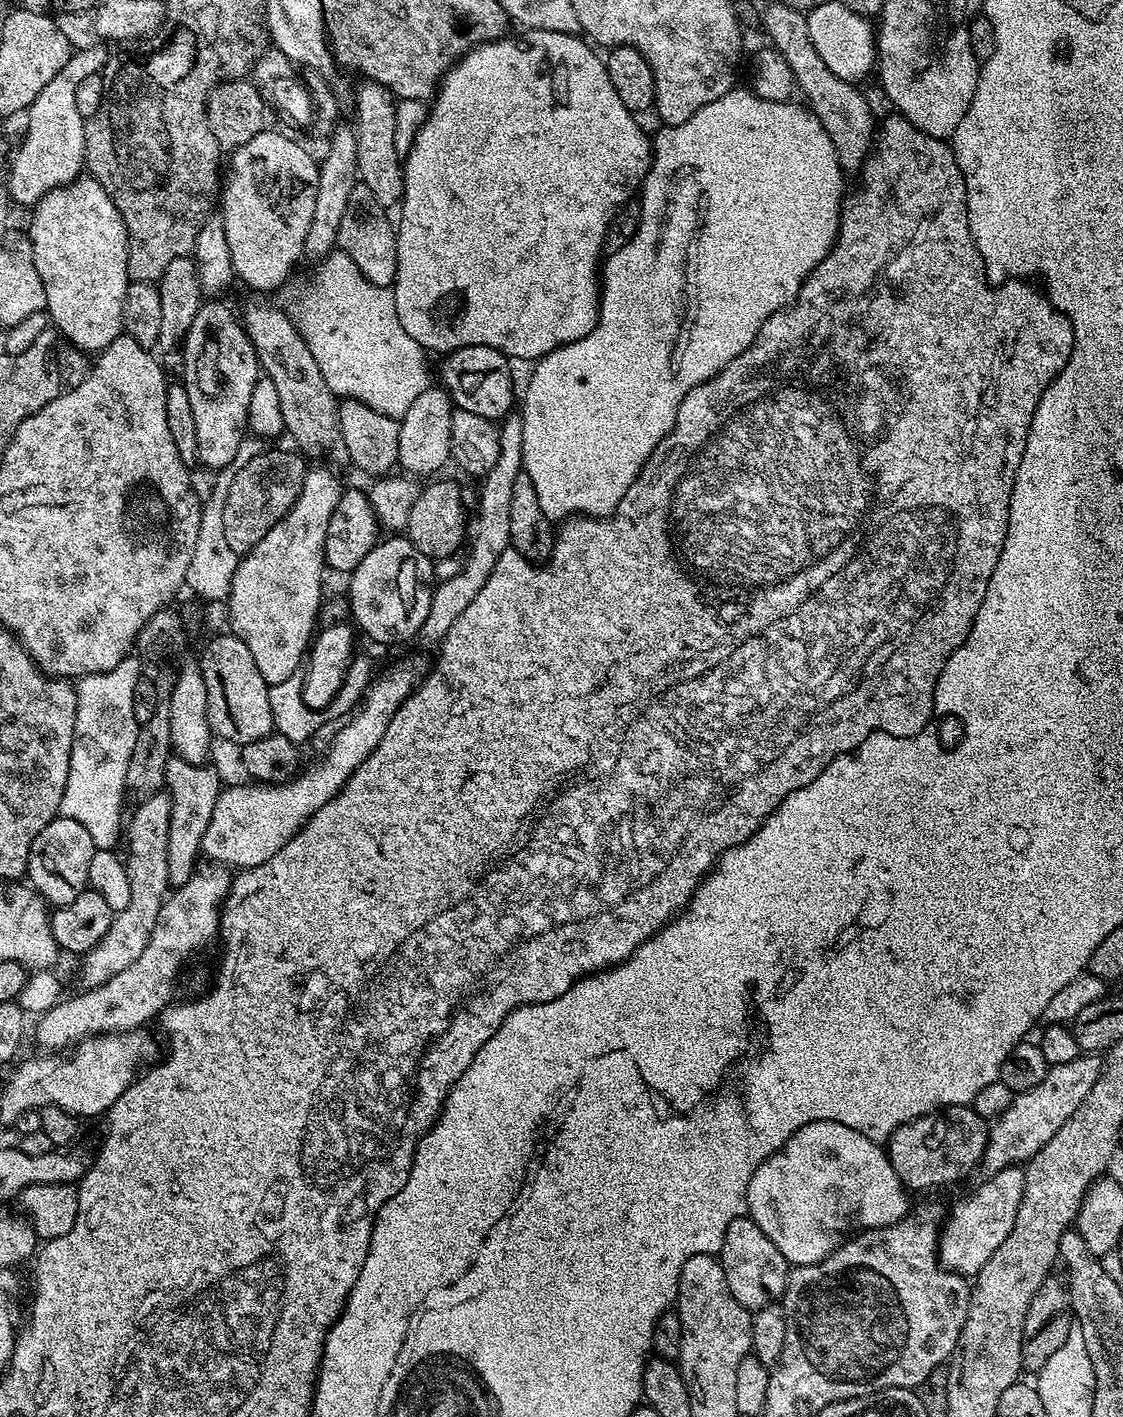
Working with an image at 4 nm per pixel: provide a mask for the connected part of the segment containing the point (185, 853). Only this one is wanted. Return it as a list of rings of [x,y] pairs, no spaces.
[[[172,754],[166,762],[164,788],[170,790],[170,842],[166,842],[166,866],[168,882],[173,889],[181,886],[198,870],[196,859],[201,859],[202,838],[206,838],[206,826],[214,815],[214,802],[218,802],[222,791],[220,776],[208,764],[186,762],[181,756]]]

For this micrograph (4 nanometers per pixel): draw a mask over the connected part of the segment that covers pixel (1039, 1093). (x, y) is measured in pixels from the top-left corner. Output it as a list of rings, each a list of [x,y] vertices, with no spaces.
[[[1081,1054],[1074,1058],[1074,1062],[1051,1065],[1046,1078],[1042,1078],[1042,1082],[1038,1082],[1038,1086],[1029,1092],[1015,1093],[1009,1108],[991,1121],[979,1171],[990,1177],[1004,1168],[1027,1164],[1034,1154],[1038,1154],[1038,1150],[1042,1150],[1042,1146],[1046,1146],[1046,1142],[1050,1142],[1050,1138],[1054,1138],[1054,1134],[1058,1134],[1058,1130],[1062,1130],[1066,1118],[1082,1106],[1086,1094],[1090,1094],[1094,1082],[1098,1082],[1101,1067],[1099,1055]]]

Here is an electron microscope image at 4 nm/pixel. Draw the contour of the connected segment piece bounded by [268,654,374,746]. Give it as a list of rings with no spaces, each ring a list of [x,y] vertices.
[[[362,654],[355,655],[351,666],[349,666],[345,674],[338,694],[323,710],[312,710],[302,700],[304,676],[300,672],[295,672],[283,682],[269,685],[268,693],[270,694],[270,712],[273,729],[277,732],[277,735],[288,738],[297,746],[309,743],[313,734],[318,732],[324,724],[337,723],[345,719],[361,703],[373,676],[374,671],[372,672],[369,660]]]

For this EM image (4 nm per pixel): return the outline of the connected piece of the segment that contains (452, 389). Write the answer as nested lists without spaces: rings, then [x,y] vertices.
[[[466,346],[447,353],[440,364],[440,380],[453,405],[462,410],[470,410],[470,414],[478,414],[493,422],[500,422],[513,411],[512,408],[512,368],[509,357],[490,346]]]

